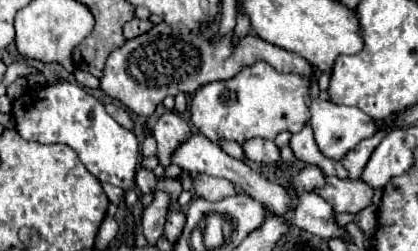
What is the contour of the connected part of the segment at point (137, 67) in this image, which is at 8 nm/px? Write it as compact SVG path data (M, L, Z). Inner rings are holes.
M161 22L155 24L149 32L143 36L137 36L133 40L127 40L119 50L111 52L103 78L99 80L99 88L111 96L113 100L119 100L125 104L131 112L139 116L151 116L159 102L163 102L165 96L175 96L179 92L195 94L197 88L215 82L215 80L229 80L233 78L241 68L251 66L253 62L267 62L281 74L299 74L299 76L311 76L313 66L297 56L287 52L285 48L277 48L275 44L249 34L245 36L237 46L231 46L231 36L225 38L217 36L217 40L207 42L201 32L191 32L187 36L173 34L173 30Z

